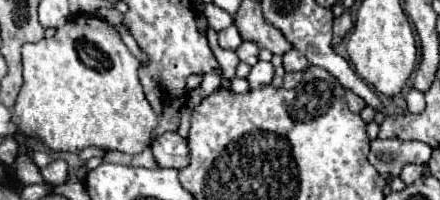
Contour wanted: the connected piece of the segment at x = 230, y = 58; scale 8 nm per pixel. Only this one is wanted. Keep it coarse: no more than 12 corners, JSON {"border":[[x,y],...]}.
{"border":[[208,27],[210,49],[228,79],[236,79],[240,59],[234,51],[220,49],[218,33]]}

